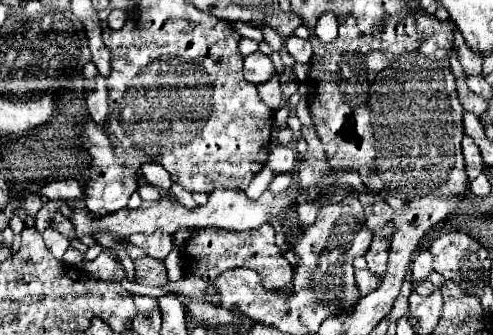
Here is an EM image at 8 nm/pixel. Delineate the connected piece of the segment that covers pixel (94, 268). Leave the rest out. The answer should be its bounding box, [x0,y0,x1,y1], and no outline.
[82,252,126,280]

